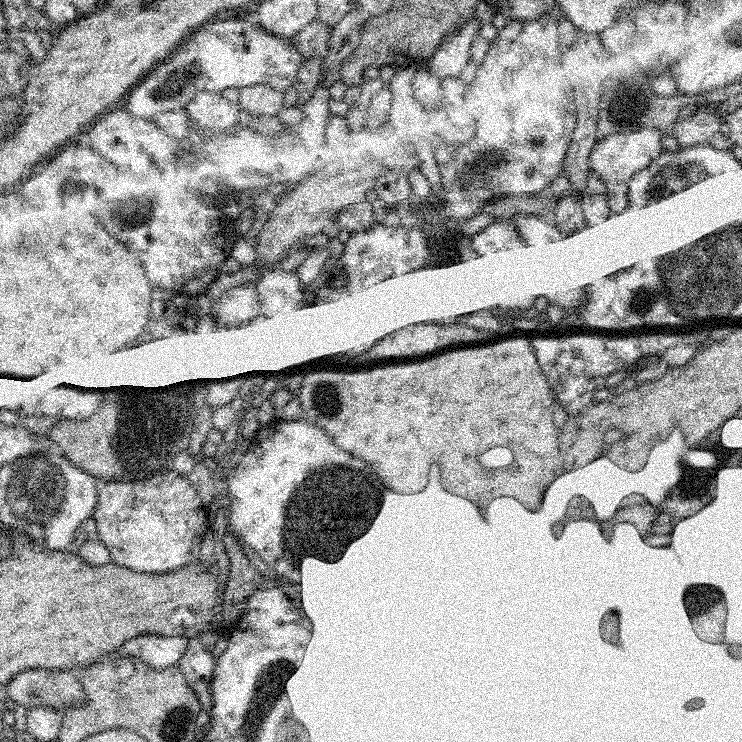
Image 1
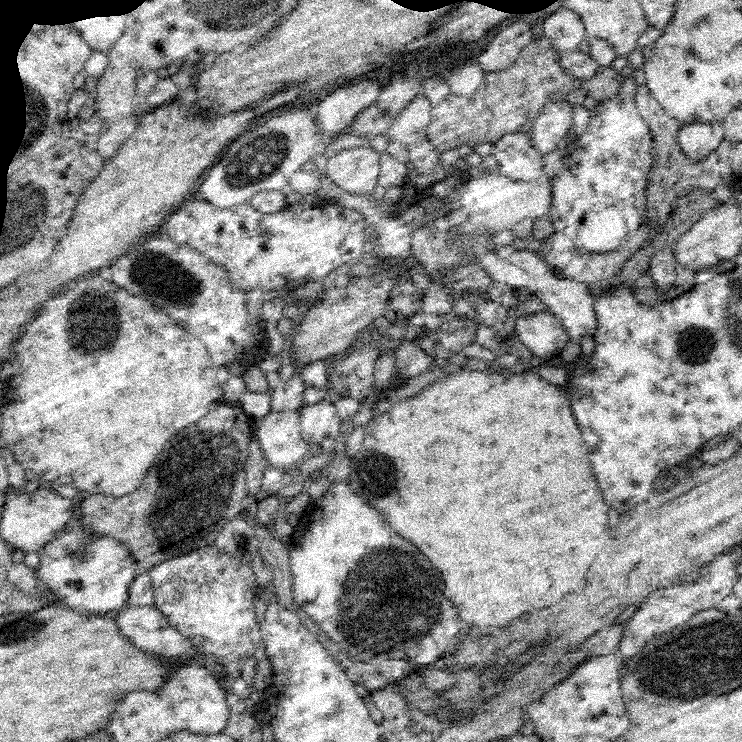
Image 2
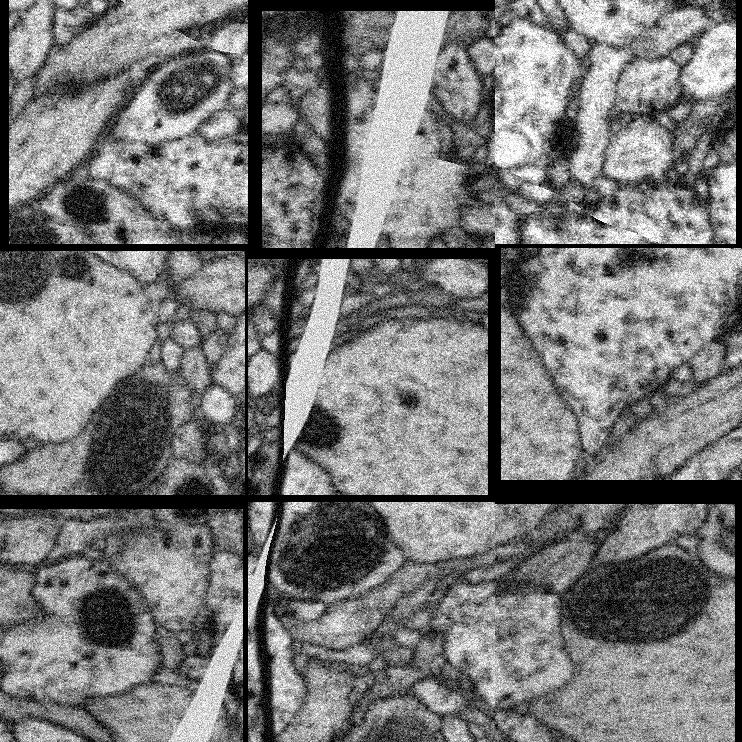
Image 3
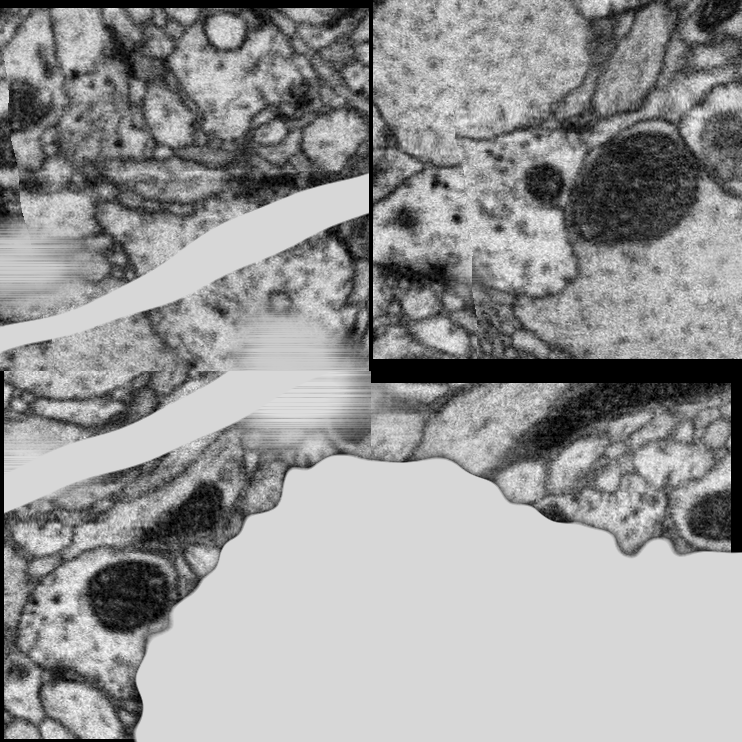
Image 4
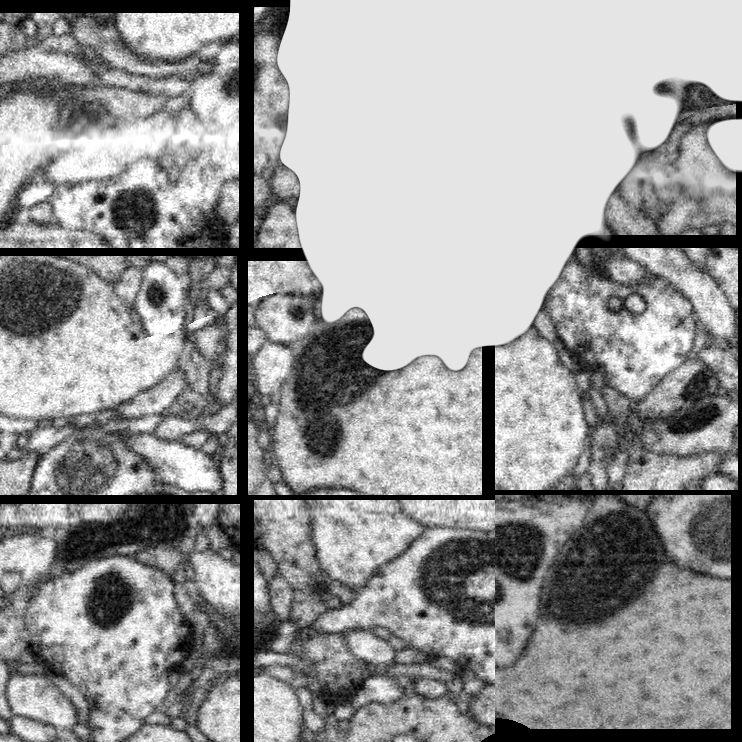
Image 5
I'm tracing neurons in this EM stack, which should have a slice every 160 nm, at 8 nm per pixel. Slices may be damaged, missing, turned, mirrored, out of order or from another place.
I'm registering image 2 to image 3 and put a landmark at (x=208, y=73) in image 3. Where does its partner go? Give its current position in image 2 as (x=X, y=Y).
(x=264, y=147)

